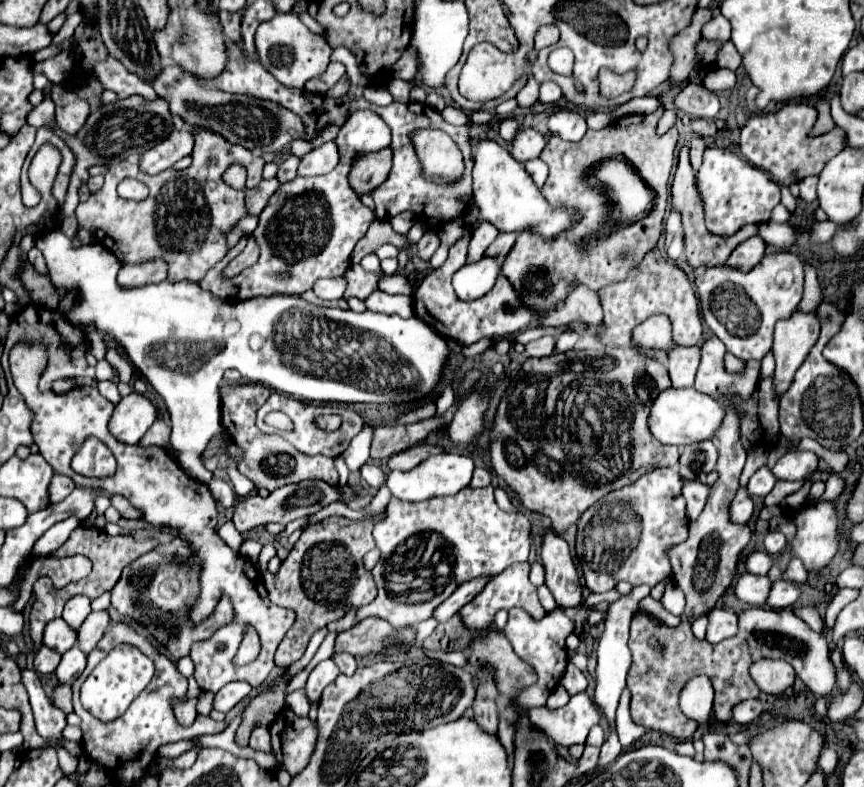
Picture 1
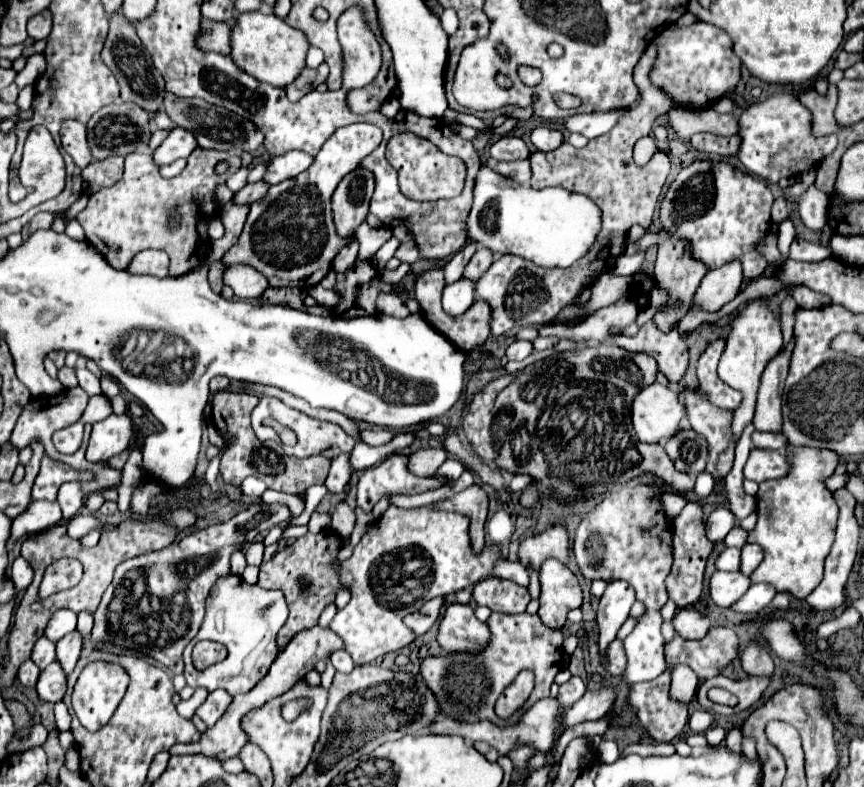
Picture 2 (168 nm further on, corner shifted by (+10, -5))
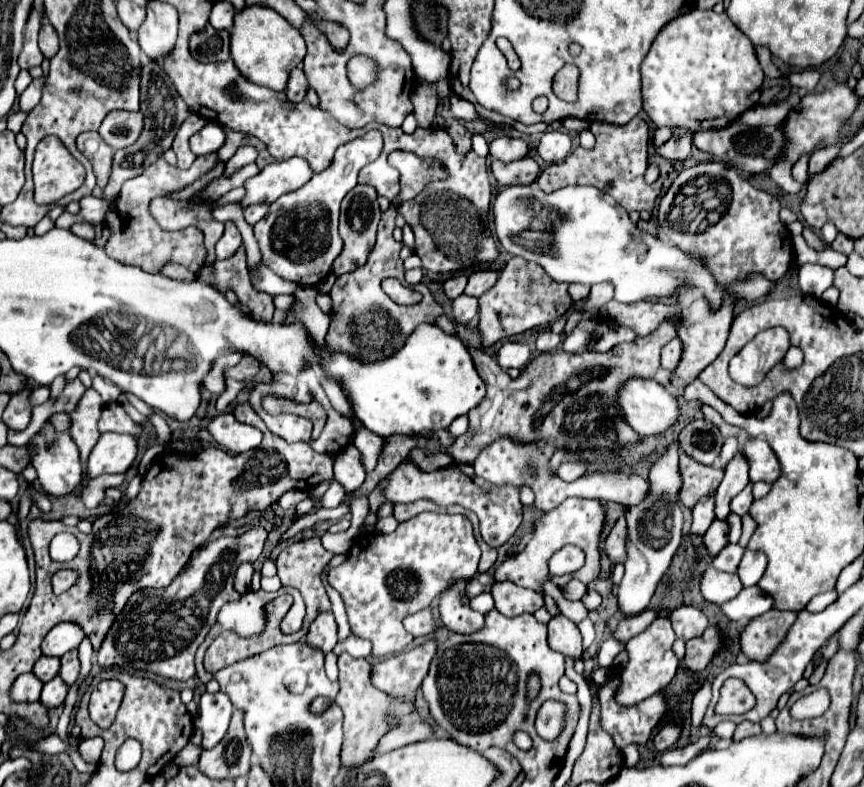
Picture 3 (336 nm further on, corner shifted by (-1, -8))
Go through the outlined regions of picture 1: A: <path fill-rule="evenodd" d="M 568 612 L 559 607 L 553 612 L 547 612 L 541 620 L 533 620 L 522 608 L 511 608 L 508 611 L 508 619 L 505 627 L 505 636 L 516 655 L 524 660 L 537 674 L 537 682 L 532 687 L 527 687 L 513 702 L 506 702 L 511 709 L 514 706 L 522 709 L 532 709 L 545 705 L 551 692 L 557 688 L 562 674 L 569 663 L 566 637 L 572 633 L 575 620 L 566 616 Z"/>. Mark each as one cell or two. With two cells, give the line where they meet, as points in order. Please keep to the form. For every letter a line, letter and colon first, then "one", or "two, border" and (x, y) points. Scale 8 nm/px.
A: one

